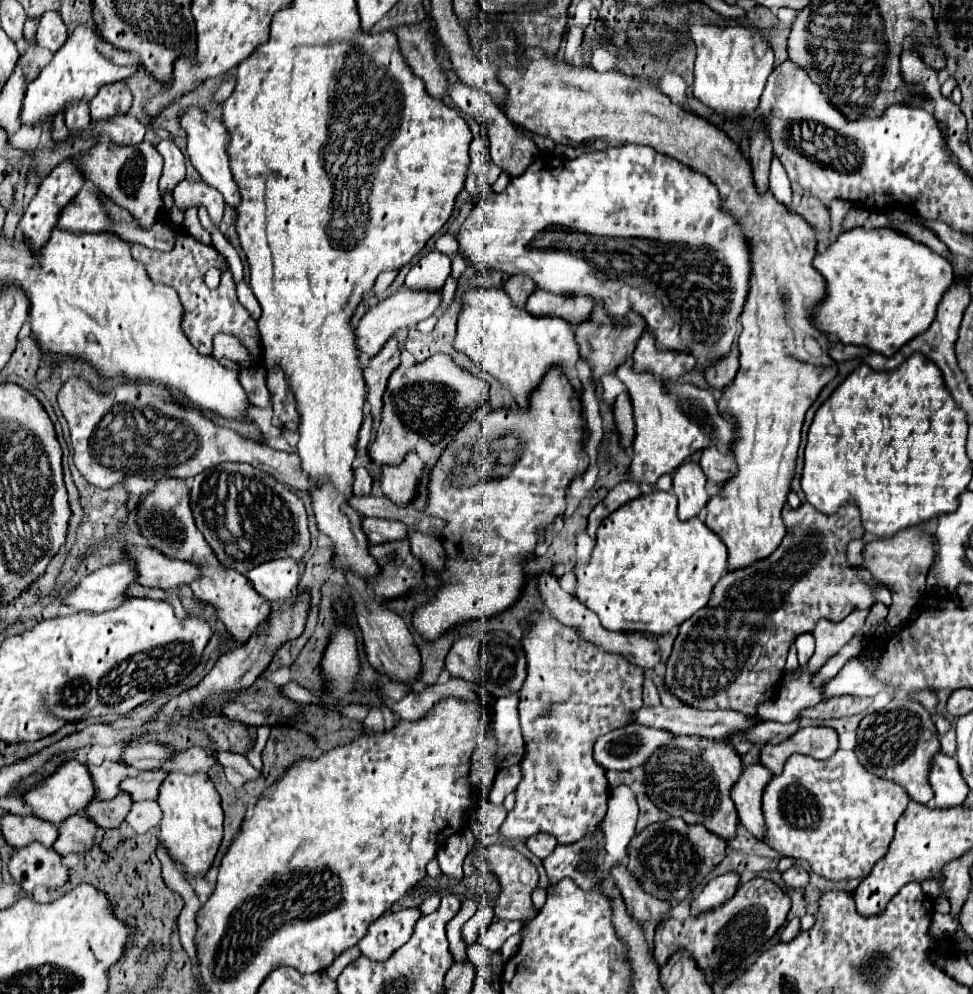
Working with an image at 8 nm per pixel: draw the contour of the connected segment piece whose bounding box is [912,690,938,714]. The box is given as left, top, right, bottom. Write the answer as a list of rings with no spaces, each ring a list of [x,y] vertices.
[[[917,691],[912,694],[912,697],[920,701],[921,704],[930,712],[934,713],[935,706],[938,703],[936,695],[931,691]]]

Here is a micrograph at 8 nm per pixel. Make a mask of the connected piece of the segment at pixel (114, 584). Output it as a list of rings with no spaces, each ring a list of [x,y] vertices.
[[[119,562],[111,566],[103,566],[89,576],[85,576],[67,596],[65,606],[73,612],[105,612],[121,606],[125,598],[125,590],[137,578],[131,562]]]

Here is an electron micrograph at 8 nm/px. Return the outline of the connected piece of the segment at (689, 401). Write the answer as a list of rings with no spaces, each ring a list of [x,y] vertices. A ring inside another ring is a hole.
[[[627,358],[627,362],[623,362],[615,370],[615,374],[627,386],[633,404],[635,418],[635,440],[631,460],[633,480],[655,486],[659,476],[671,474],[679,464],[683,464],[691,454],[699,450],[717,446],[717,450],[729,452],[729,442],[733,442],[733,420],[721,414],[709,390],[701,390],[693,384],[679,384],[677,380],[653,378],[653,374],[649,372],[637,374],[633,370],[631,358]]]

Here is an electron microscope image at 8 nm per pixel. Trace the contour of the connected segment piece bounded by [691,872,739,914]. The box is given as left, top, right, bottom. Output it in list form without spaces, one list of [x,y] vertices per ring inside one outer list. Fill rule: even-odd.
[[[727,872],[723,876],[717,876],[717,878],[711,878],[703,892],[693,900],[693,910],[697,914],[701,912],[709,912],[713,910],[715,906],[727,902],[729,898],[733,898],[733,894],[737,892],[737,886],[739,886],[739,874],[735,872]]]

